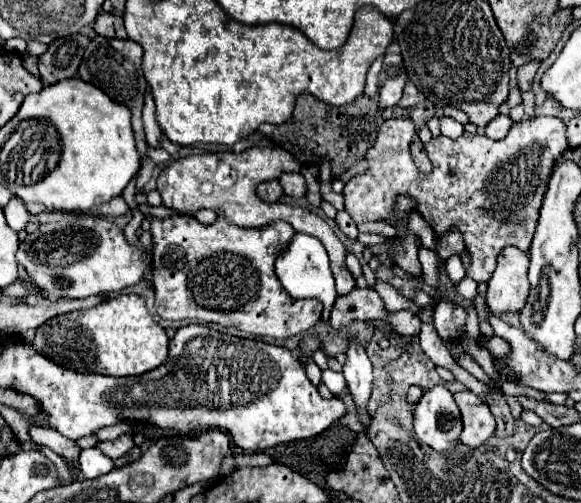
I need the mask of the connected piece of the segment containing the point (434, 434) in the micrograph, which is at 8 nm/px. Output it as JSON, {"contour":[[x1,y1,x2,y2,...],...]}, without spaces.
{"contour":[[435,386,421,396,415,406,415,432,423,444,437,452,455,448,461,428,461,412,445,386]]}

